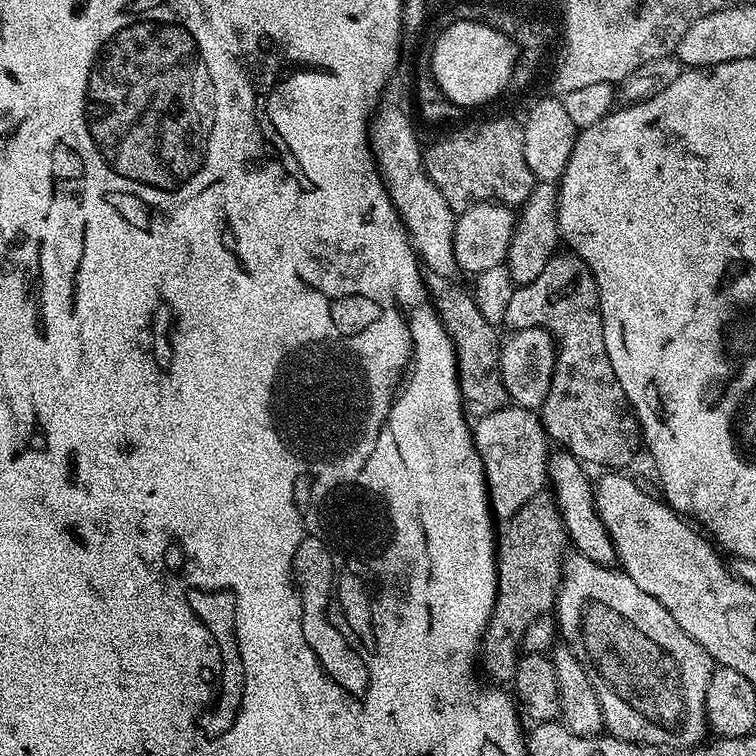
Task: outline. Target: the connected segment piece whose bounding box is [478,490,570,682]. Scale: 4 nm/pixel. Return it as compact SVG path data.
M545 490L539 492L534 498L530 498L530 502L526 502L526 506L518 510L518 514L509 518L503 528L496 545L496 601L492 607L492 616L488 619L488 625L484 631L478 657L482 672L484 668L483 675L492 682L511 681L515 677L516 663L520 661L522 655L523 635L536 618L553 611L556 595L560 592L560 582L564 579L564 562L570 552L568 531L564 528L560 511L551 491Z

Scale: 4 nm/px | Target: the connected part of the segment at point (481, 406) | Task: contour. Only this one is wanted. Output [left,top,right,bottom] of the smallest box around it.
[426,275,509,418]

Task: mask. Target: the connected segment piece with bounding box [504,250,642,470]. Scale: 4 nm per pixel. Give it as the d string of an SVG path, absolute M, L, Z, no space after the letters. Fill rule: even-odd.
M570 250L552 256L534 282L513 287L504 324L512 330L545 328L558 345L550 394L538 410L549 441L557 440L563 451L577 456L585 465L627 469L624 467L642 448L640 422L622 390L622 382L618 382L618 374L614 374L614 366L610 366L610 354L606 354L600 295L590 266Z

